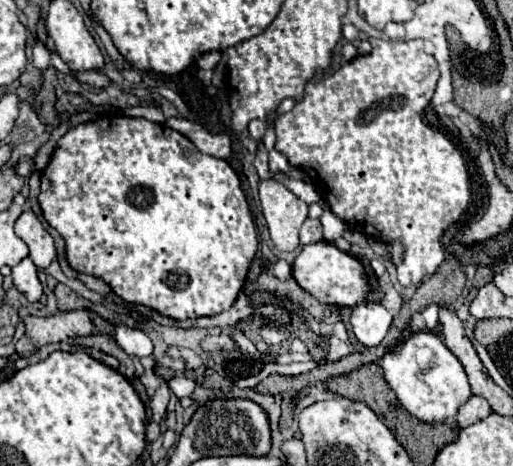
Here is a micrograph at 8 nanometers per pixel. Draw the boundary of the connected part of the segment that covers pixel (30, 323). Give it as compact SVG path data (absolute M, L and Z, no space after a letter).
M75 309L75 311L59 311L49 317L33 317L27 315L23 319L25 323L25 337L35 343L35 347L65 341L77 335L91 335L93 323L89 319L87 309Z

